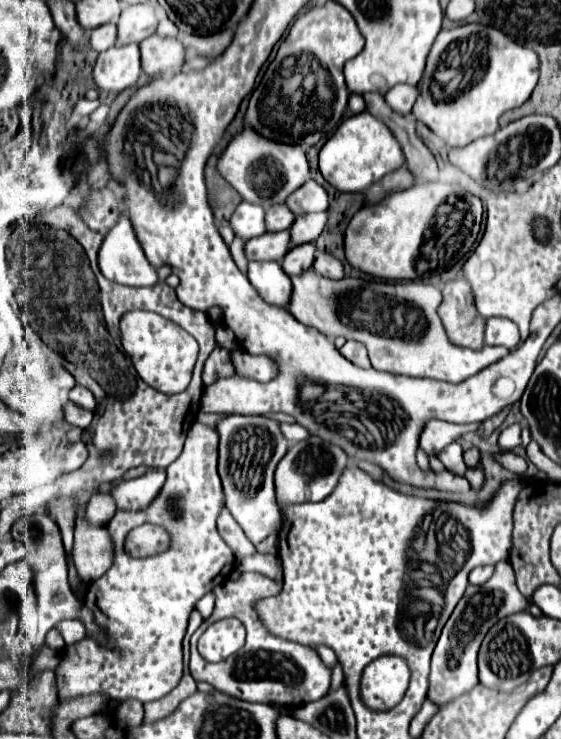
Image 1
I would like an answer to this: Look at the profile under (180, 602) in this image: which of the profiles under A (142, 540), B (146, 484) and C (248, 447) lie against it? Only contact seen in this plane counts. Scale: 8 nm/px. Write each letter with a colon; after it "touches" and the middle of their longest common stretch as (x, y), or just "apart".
A: touches (153, 553)
B: touches (151, 501)
C: touches (217, 467)

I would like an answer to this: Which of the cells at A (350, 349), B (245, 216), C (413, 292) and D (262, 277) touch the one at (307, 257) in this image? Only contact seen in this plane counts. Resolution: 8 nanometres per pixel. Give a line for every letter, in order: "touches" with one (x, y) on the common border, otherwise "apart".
A: apart
B: apart
C: touches (301, 272)
D: touches (284, 270)

